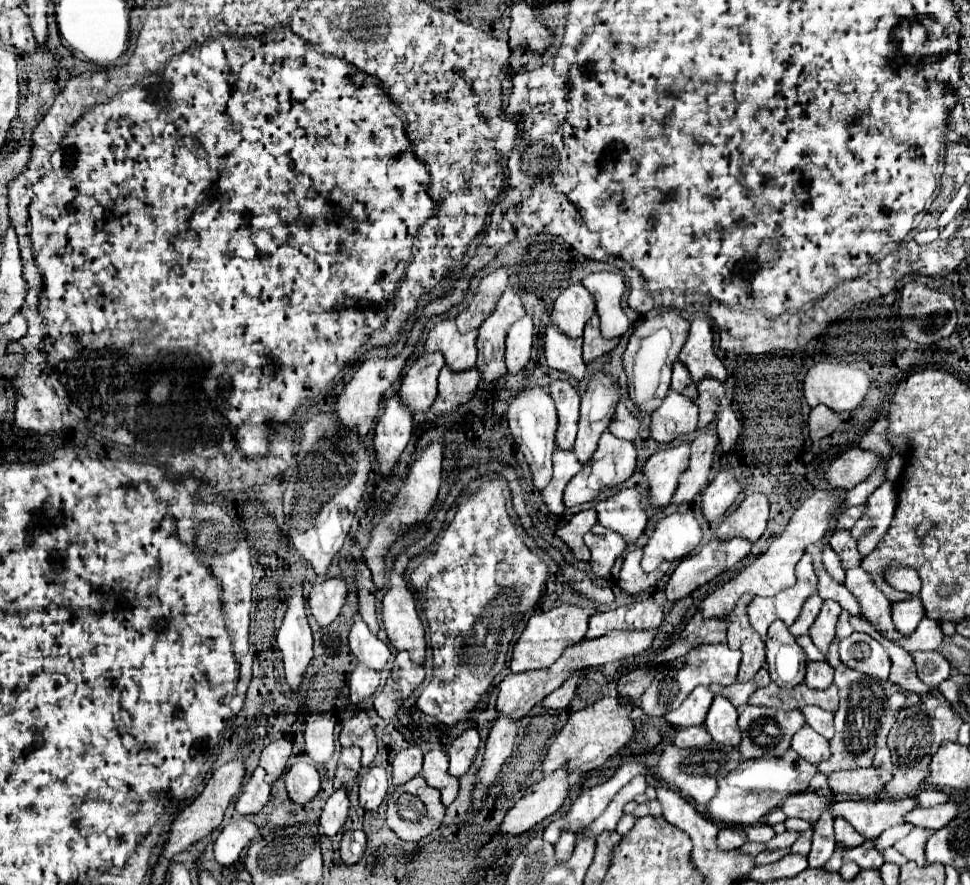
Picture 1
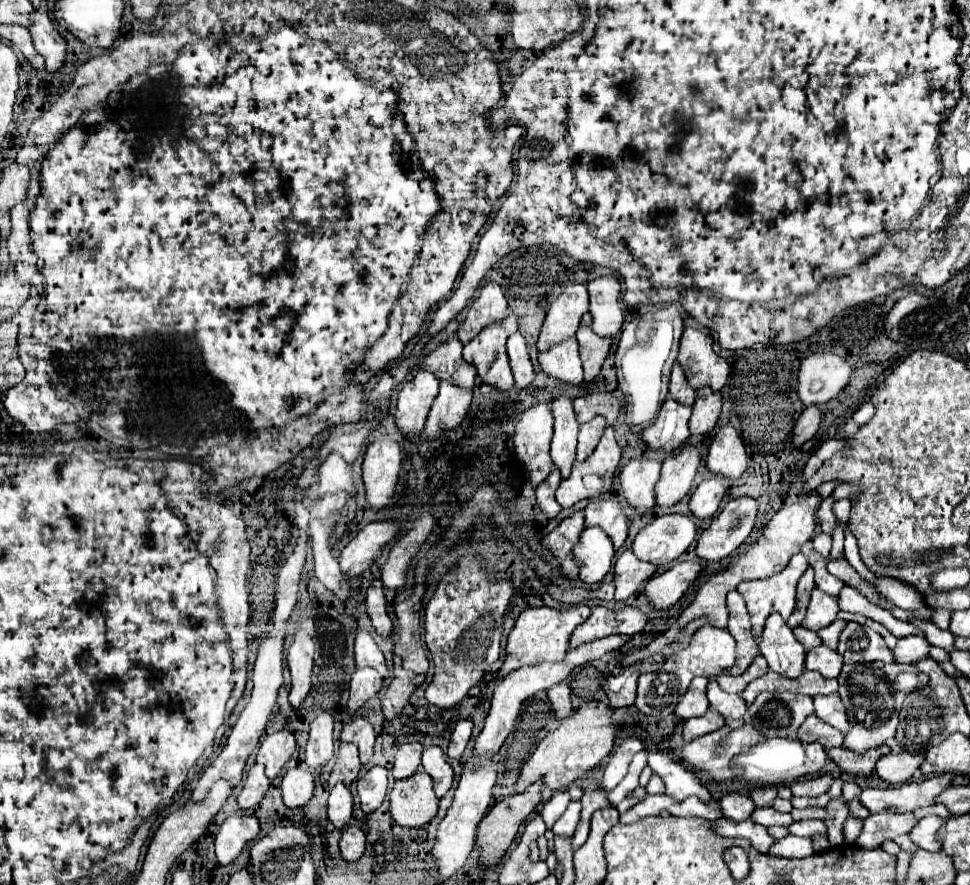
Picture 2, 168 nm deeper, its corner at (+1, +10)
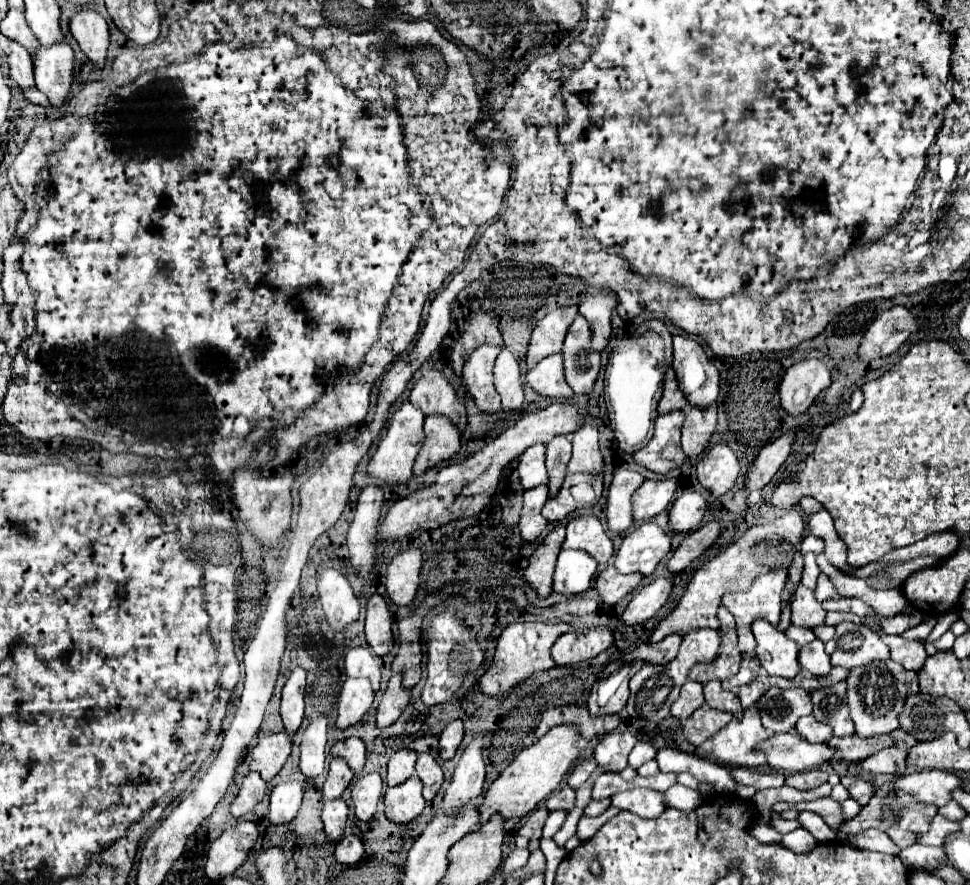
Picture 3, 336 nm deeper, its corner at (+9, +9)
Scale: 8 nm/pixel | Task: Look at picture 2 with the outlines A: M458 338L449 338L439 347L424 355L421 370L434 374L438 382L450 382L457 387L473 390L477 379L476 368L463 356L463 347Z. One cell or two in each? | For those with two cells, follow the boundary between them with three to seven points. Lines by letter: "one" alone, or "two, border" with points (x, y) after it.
A: one

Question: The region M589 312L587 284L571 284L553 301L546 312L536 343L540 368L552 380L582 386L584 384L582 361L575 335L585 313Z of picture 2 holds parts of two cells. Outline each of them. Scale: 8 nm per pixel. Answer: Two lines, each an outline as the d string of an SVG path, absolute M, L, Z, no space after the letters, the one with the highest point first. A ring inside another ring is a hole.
M571 284L565 286L565 290L553 301L546 312L545 320L541 327L536 343L539 352L546 352L552 347L563 343L565 339L575 337L578 327L585 313L589 312L589 293L587 284Z
M575 337L565 339L546 352L539 352L538 361L542 371L552 380L578 386L584 384L582 361Z

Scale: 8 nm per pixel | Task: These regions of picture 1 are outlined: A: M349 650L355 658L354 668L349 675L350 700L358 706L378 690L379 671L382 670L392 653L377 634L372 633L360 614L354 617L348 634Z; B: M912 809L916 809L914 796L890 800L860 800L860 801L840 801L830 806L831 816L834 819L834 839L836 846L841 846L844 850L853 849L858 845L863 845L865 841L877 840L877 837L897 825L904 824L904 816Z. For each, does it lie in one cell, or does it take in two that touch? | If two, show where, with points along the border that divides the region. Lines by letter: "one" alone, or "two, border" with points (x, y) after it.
A: two, border (355, 661), (357, 660), (370, 668), (374, 668), (378, 672)
B: two, border (834, 820), (839, 817), (844, 818), (866, 840)

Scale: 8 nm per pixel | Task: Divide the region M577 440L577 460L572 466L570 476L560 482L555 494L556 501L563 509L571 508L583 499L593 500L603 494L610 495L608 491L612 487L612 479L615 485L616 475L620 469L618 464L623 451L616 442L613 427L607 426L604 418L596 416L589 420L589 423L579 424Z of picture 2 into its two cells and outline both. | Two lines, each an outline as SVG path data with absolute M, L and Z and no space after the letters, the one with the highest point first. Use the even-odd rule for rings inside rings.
M596 416L589 423L579 424L579 435L577 437L577 460L584 461L594 453L596 446L600 443L604 432L606 432L606 420Z
M607 426L606 432L604 432L594 453L584 461L575 460L570 476L560 482L560 486L555 494L555 499L560 504L560 507L568 509L583 499L593 500L594 498L599 498L599 496L603 494L605 496L610 495L608 491L610 491L610 487L612 487L612 479L615 485L616 475L620 469L618 464L620 464L622 452L621 447L618 446L616 442L613 427Z

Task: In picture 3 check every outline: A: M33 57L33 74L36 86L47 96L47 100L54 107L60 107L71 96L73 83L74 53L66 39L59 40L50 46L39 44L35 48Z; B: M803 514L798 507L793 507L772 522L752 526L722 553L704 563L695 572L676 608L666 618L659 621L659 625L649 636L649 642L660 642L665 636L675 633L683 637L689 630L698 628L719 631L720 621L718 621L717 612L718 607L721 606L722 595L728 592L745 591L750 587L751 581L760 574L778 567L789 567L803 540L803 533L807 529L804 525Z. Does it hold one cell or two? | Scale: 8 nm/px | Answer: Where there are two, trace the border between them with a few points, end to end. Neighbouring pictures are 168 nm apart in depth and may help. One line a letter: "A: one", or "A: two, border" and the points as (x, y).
A: one
B: one

